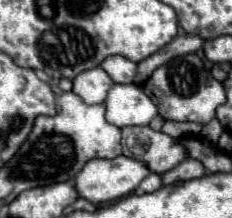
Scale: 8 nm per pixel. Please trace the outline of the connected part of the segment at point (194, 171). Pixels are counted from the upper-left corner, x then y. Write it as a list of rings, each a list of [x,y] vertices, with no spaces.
[[[185,159],[175,169],[163,173],[161,179],[163,179],[163,185],[175,185],[175,183],[197,179],[197,177],[203,177],[203,175],[205,175],[205,169],[197,159]]]

